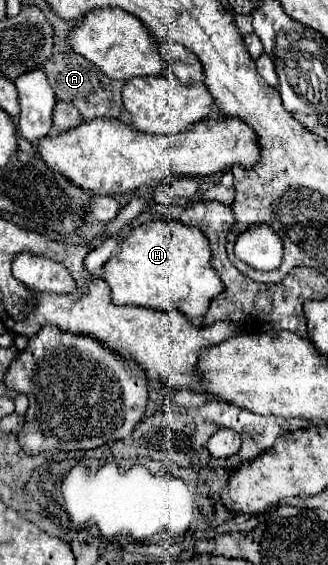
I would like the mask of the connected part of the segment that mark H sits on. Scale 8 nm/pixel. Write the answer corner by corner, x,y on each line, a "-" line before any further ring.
150,221
134,227
122,239
118,253
112,255
108,263
104,263
102,277
112,289
114,305
136,305
158,311
176,311
186,315
188,319
198,319
204,317
210,301
224,291
224,283
218,277
218,273
210,267
210,259
212,259
212,251
208,239
198,227
182,225
180,221

